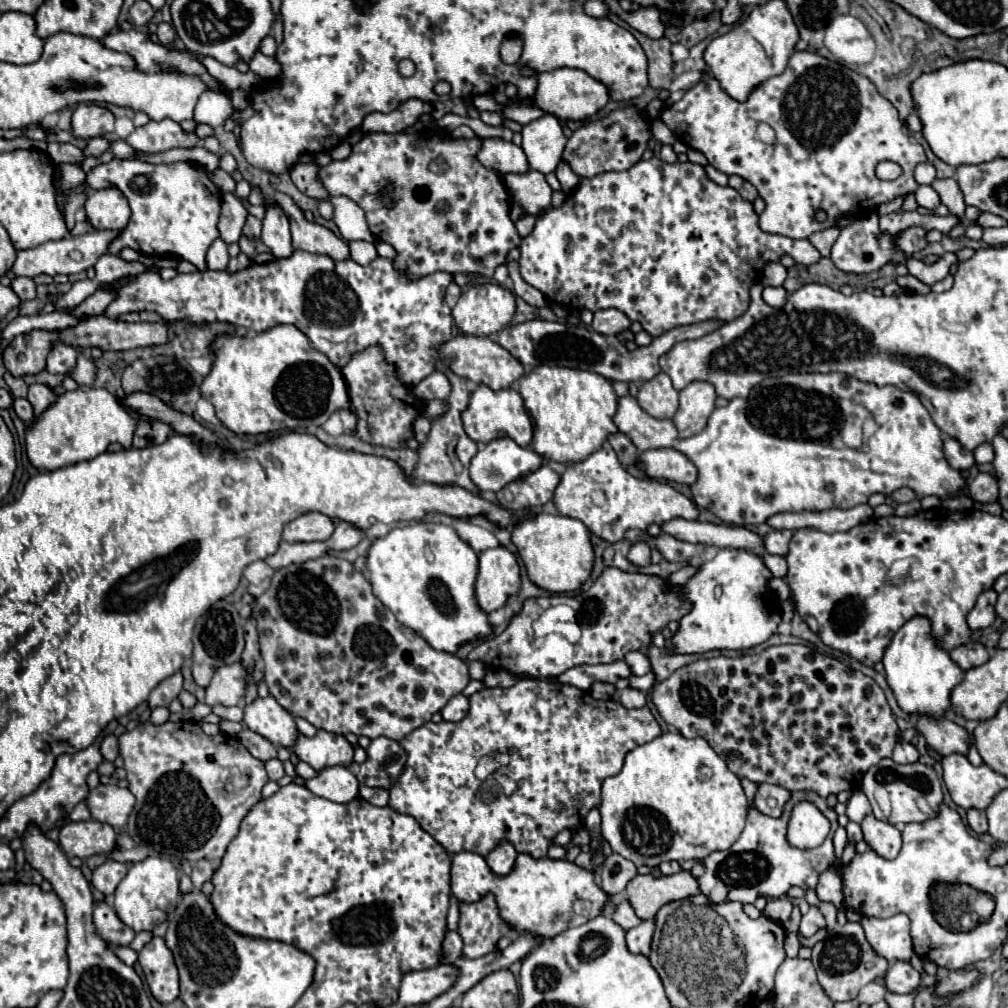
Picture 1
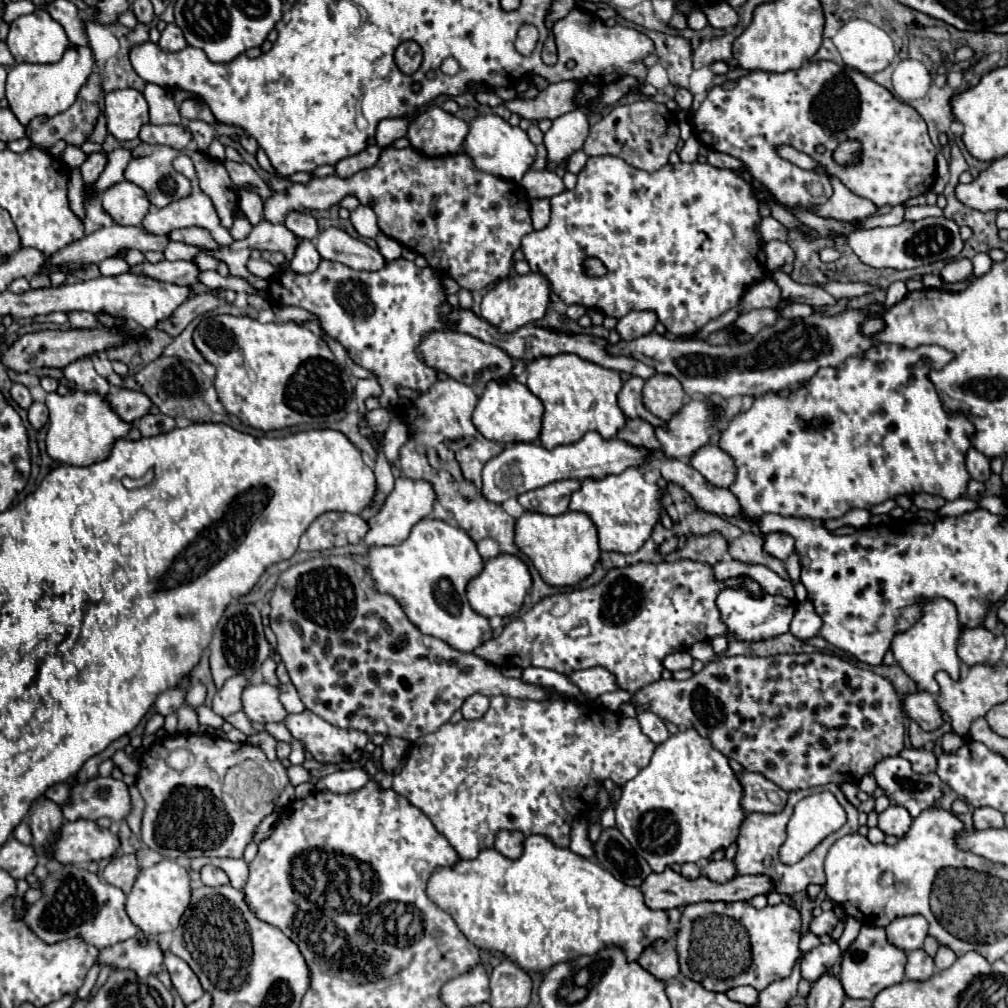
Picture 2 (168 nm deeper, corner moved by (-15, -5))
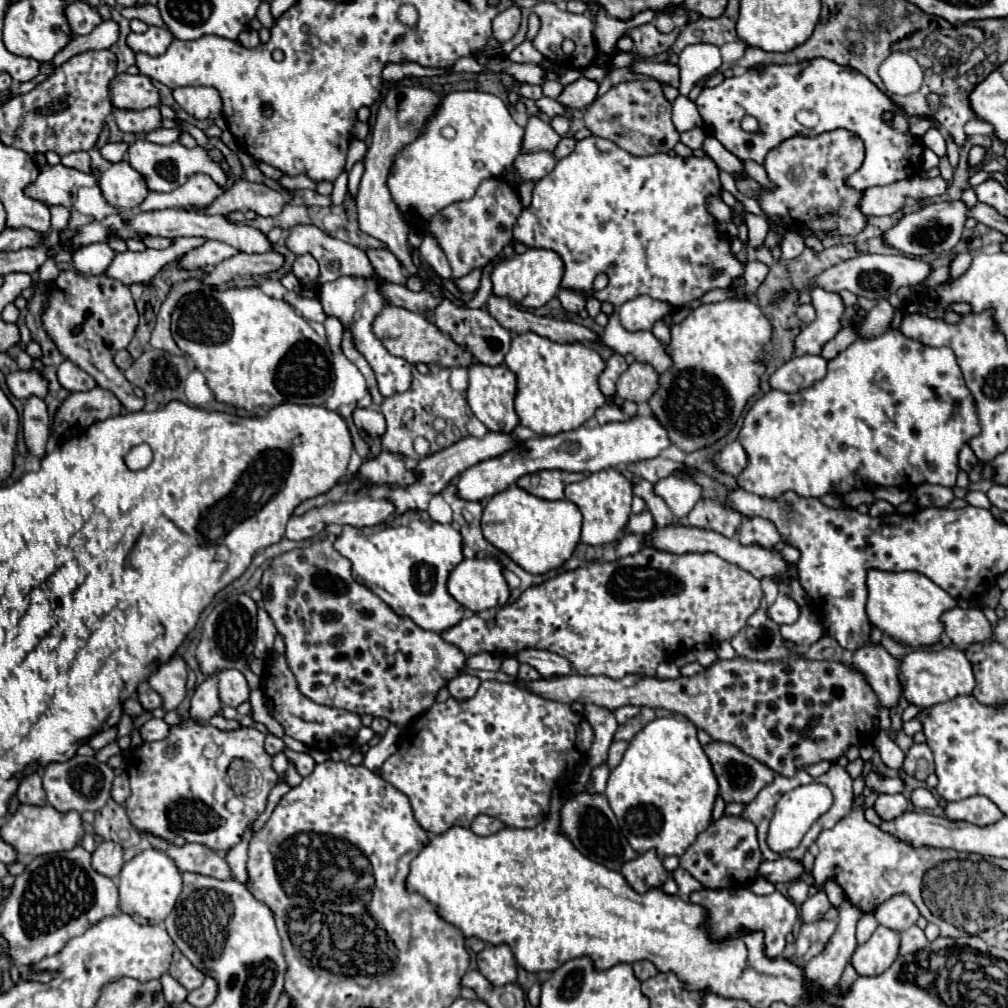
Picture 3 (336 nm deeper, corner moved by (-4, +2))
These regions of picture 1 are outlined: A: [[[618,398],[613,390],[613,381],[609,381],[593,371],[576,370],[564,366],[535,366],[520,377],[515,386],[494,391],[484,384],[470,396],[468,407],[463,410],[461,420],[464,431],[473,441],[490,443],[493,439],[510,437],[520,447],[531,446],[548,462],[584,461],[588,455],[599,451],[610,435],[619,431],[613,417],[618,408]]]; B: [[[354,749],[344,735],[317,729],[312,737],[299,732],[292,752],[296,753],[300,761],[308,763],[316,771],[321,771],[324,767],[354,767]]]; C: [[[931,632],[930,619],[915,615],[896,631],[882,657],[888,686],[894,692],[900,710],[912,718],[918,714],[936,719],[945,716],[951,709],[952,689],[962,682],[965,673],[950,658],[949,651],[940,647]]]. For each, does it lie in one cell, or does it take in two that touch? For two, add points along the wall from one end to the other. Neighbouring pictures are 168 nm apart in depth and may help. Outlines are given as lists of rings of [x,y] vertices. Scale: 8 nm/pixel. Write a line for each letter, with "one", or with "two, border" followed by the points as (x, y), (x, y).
A: two, border (513, 387), (519, 393), (533, 427), (531, 445)
B: one
C: one

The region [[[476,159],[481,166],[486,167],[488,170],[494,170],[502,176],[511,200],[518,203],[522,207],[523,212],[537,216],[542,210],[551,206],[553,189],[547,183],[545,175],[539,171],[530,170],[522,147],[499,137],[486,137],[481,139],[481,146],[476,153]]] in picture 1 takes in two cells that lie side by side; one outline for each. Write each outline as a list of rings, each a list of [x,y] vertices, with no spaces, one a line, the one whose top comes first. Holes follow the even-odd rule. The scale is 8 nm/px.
[[[499,137],[481,139],[476,159],[481,166],[494,170],[501,176],[512,173],[524,174],[530,170],[522,147]]]
[[[528,170],[524,174],[502,175],[511,200],[522,207],[523,212],[537,216],[551,206],[553,189],[547,183],[545,175],[539,171]]]

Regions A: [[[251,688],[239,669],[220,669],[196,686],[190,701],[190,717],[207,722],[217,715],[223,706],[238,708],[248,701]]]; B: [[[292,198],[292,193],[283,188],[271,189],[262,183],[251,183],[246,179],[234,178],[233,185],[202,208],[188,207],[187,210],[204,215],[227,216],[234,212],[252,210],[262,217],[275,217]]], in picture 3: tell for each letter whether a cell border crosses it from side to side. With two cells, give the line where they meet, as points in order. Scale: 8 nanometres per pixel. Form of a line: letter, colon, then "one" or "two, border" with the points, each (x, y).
A: two, border (212, 677), (216, 681), (217, 694), (222, 706)
B: one

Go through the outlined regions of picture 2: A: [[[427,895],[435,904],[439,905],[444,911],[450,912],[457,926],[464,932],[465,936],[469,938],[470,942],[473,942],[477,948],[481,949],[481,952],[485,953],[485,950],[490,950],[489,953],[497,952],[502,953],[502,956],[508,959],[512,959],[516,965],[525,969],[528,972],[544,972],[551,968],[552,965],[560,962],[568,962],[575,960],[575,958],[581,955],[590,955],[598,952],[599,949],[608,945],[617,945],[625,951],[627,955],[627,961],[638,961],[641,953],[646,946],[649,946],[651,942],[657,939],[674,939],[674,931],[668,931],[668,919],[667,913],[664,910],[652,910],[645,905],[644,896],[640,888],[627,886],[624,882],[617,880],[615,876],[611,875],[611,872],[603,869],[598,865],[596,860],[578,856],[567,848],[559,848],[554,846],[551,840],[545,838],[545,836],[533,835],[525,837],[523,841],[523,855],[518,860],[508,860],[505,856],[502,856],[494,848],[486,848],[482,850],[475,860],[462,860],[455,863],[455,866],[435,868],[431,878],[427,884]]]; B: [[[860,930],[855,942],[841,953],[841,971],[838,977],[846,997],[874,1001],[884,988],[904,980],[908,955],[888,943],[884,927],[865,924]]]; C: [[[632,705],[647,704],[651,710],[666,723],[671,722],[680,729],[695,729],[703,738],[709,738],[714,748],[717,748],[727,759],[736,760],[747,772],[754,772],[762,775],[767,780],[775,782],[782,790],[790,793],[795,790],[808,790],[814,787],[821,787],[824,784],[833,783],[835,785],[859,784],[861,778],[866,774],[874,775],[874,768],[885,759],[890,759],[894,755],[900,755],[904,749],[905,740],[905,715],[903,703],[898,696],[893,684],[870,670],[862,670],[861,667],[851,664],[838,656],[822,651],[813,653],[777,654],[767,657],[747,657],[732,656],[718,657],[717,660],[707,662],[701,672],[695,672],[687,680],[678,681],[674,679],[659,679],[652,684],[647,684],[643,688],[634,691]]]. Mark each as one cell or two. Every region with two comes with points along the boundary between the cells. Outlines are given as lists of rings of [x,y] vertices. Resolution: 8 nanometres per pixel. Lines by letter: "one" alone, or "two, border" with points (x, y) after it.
A: one
B: one
C: one

